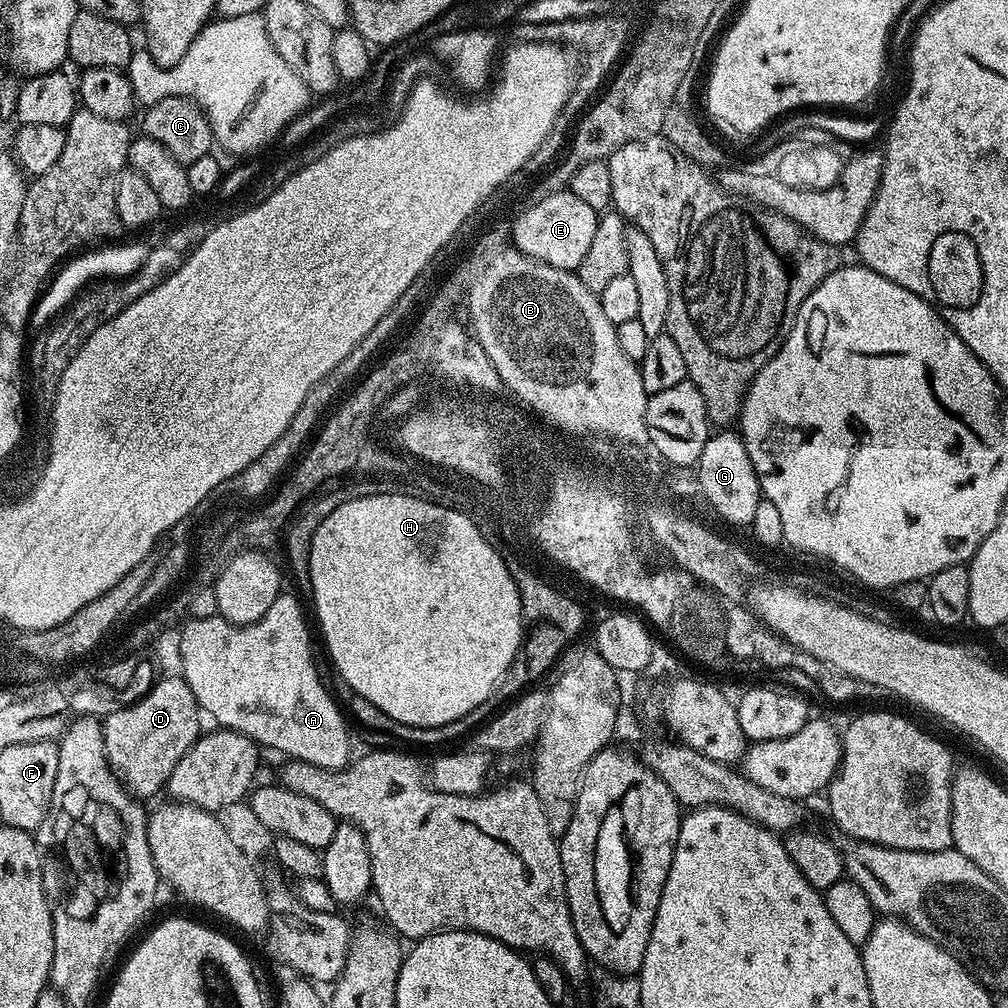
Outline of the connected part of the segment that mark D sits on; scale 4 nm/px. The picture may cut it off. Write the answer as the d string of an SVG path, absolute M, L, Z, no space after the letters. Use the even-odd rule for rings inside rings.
M179 675L157 679L142 699L103 717L104 753L133 796L152 796L167 785L174 766L200 739L200 719L202 713L194 694Z

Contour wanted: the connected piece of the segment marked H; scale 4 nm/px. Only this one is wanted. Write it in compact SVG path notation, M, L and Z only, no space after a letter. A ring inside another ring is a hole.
M398 493L374 494L373 496L354 498L350 502L342 502L342 506L338 506L338 510L334 510L334 514L326 517L318 526L318 530L314 530L314 538L310 542L310 566L308 567L310 591L312 591L312 600L316 603L316 620L320 623L320 632L324 635L324 644L328 647L329 654L332 655L332 664L340 671L341 678L349 684L347 687L351 691L356 692L362 698L366 698L366 702L374 702L374 706L378 706L378 710L382 710L382 714L386 714L406 726L437 728L438 726L446 726L446 722L454 722L458 718L468 716L470 710L474 710L474 706L482 706L482 702L486 702L490 698L490 694L496 691L496 683L502 679L506 674L506 670L514 662L516 655L520 653L520 645L525 637L526 621L523 606L520 604L518 588L512 577L509 561L504 561L496 553L495 546L483 536L484 534L482 529L476 526L466 513L459 513L458 510L447 509L446 506L436 505L434 502L423 501L422 498L410 497L406 494Z

